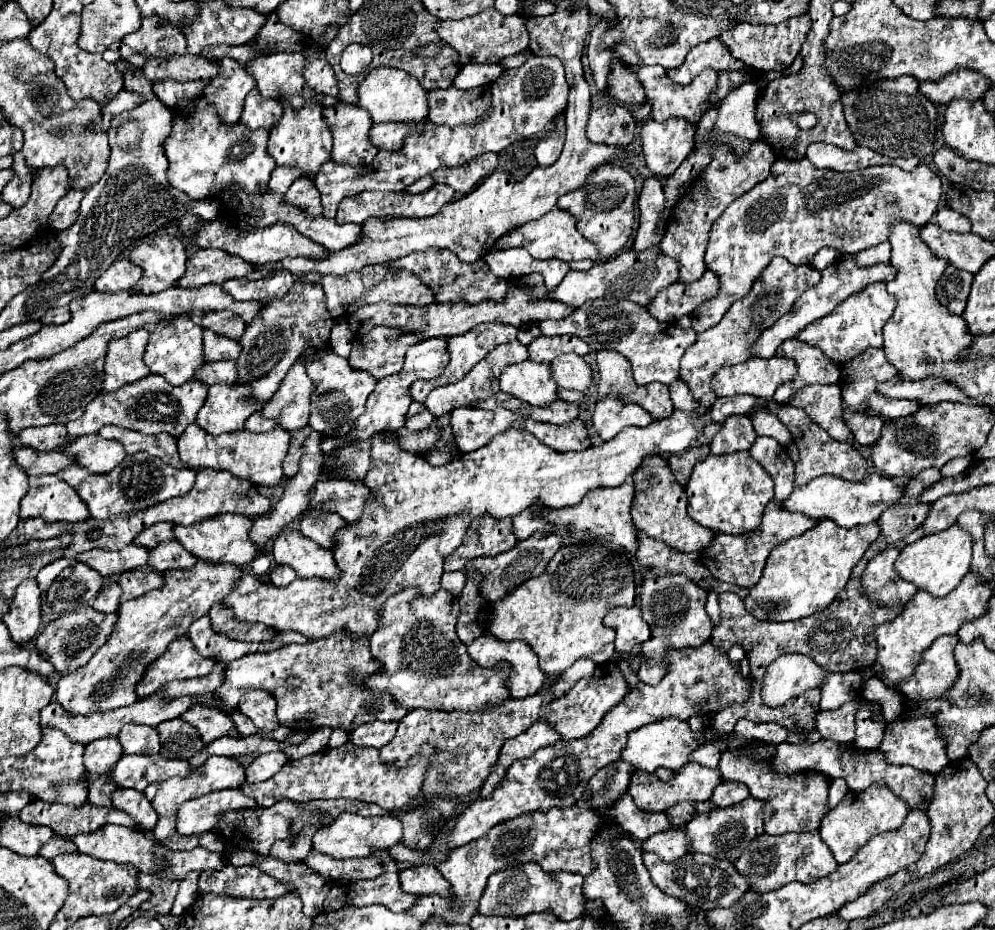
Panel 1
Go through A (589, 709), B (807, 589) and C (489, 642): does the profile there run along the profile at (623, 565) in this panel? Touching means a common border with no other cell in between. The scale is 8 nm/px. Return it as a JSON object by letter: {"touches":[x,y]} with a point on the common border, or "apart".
{"A":{"touches":[607,662]},"B":"apart","C":{"touches":[526,644]}}

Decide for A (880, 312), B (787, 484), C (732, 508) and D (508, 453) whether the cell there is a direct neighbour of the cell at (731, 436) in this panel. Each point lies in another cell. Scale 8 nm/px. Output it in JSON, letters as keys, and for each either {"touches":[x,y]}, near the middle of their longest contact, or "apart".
{"A":"apart","B":{"touches":[752,443]},"C":{"touches":[728,453]},"D":{"touches":[715,434]}}

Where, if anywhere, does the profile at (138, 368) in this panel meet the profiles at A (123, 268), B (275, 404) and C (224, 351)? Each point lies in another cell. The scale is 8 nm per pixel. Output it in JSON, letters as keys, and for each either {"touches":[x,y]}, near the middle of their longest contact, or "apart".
{"A":"apart","B":"apart","C":"apart"}

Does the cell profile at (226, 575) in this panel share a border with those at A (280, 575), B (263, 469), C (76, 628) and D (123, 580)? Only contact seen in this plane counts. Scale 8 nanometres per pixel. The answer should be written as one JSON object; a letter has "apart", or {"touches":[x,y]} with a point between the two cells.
{"A":"apart","B":"apart","C":{"touches":[97,650]},"D":{"touches":[146,593]}}

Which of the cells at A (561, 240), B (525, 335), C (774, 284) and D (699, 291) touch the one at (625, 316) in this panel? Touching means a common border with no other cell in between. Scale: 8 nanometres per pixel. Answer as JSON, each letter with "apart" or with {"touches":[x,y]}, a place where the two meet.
{"A":"apart","B":{"touches":[538,329]},"C":{"touches":[684,353]},"D":{"touches":[657,319]}}

